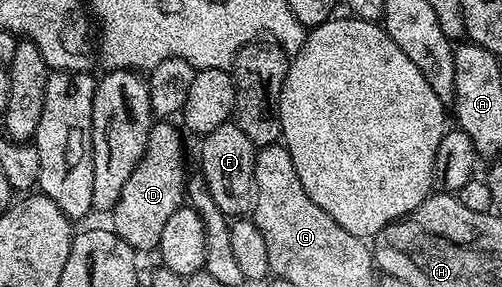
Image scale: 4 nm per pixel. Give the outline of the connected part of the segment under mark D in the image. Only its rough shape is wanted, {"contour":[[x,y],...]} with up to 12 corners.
{"contour":[[152,122],[110,230],[136,253],[158,248],[185,203],[183,139]]}

